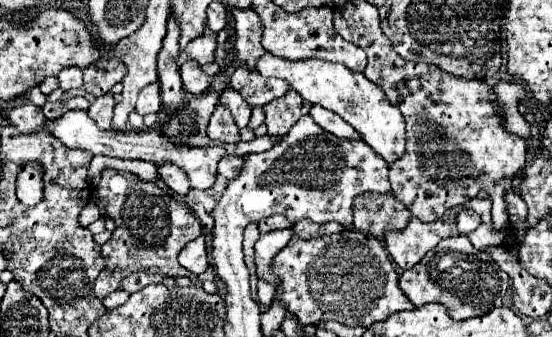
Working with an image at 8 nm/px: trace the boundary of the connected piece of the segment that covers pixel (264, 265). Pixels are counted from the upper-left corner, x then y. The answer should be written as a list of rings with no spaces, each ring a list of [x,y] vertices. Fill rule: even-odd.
[[[277,229],[277,231],[263,233],[259,237],[259,241],[255,243],[257,275],[259,275],[259,279],[271,283],[275,289],[281,285],[281,279],[271,271],[271,263],[273,263],[273,257],[287,245],[291,235],[293,235],[291,229]]]

